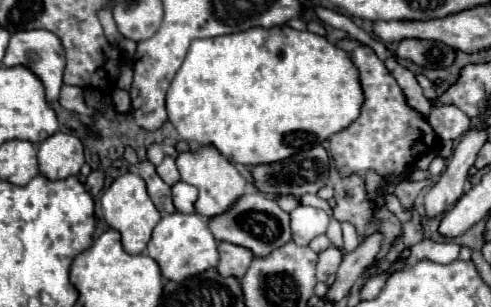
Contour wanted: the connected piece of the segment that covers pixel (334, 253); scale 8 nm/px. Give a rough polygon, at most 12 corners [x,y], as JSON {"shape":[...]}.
{"shape":[[328,247],[318,255],[316,279],[326,281],[338,271],[344,251]]}

